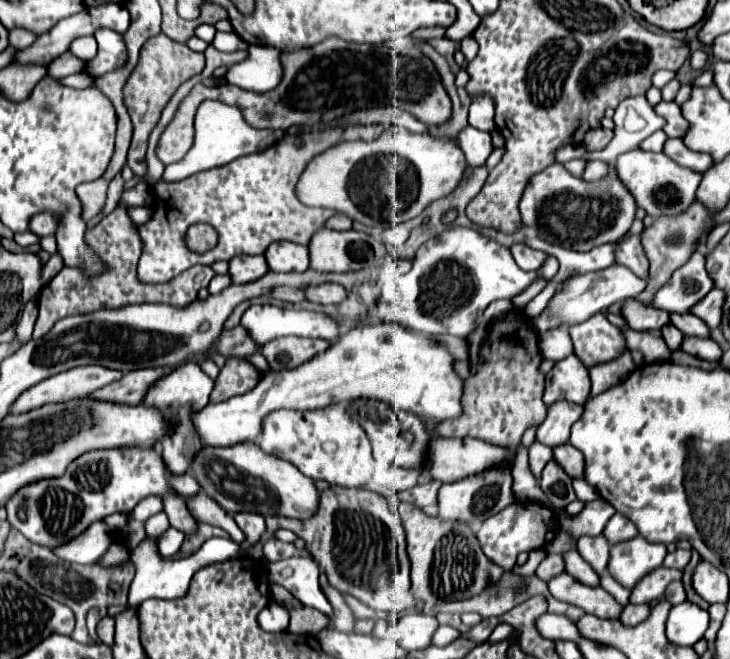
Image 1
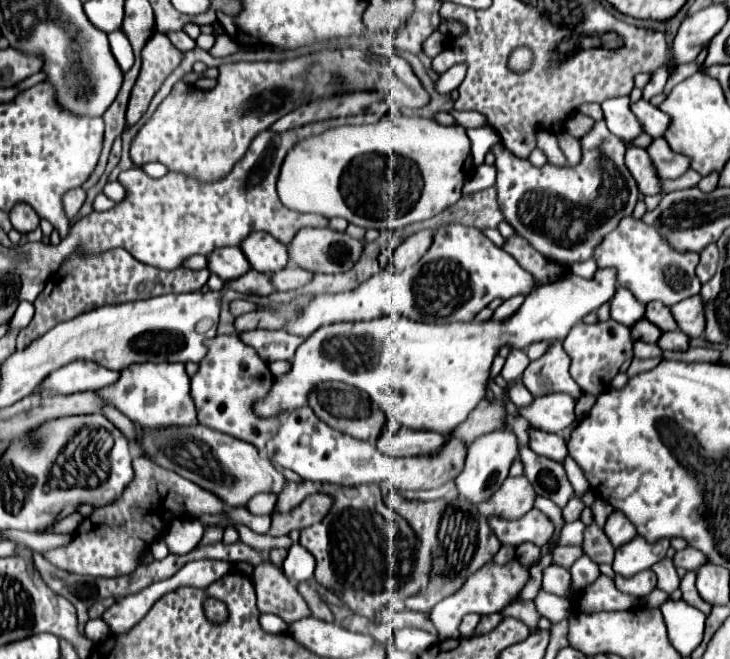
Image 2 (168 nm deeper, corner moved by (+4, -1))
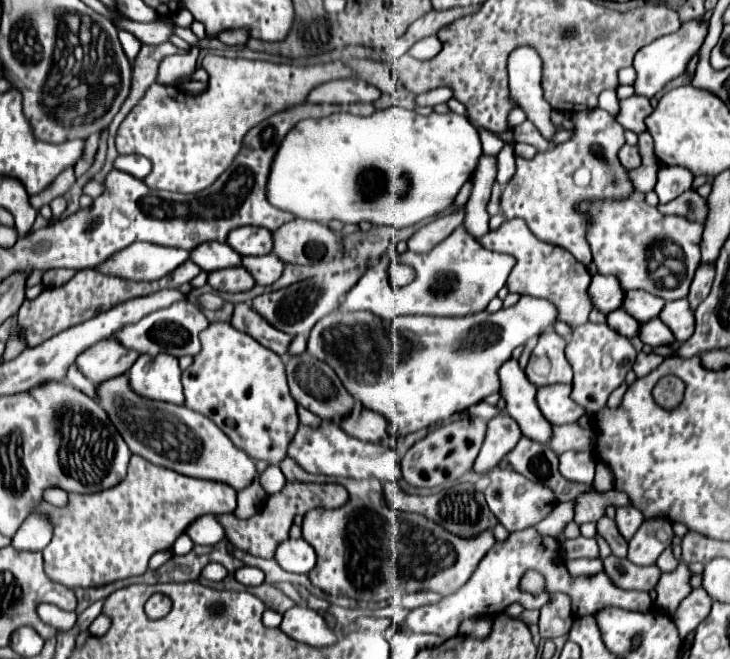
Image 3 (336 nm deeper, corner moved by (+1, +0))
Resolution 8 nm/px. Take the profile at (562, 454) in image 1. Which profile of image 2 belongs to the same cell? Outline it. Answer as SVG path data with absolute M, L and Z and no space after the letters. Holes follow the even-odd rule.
M533 426L527 432L529 432L529 448L533 448L541 456L563 462L563 456L567 456L567 446L561 434L549 434Z

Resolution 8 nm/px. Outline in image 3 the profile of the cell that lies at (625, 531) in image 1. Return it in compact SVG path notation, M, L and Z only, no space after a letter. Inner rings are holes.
M628 505L628 507L618 507L616 509L616 525L618 525L618 531L628 541L634 537L634 533L642 525L642 521L644 521L644 517L642 517L642 513L636 507L630 507Z

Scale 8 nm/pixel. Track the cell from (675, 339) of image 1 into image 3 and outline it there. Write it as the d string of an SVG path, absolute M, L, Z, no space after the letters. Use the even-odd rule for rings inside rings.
M624 309L612 311L612 313L608 315L608 325L614 327L614 331L618 331L620 335L624 335L624 337L628 337L628 339L636 337L638 331L640 331L640 323L638 323L632 315L628 315Z

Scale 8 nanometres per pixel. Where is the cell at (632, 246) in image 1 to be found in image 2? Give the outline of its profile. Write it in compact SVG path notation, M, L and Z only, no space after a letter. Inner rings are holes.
M633 214L625 216L619 226L609 232L601 240L601 244L595 246L593 258L597 262L597 268L615 268L617 284L631 290L641 304L659 300L665 306L673 306L685 298L699 294L701 290L699 278L695 276L699 252L677 252L669 246L667 238L661 238L657 228L633 218Z

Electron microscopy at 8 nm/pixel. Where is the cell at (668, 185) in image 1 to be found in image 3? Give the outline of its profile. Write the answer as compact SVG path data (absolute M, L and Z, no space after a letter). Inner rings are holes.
M624 145L624 147L620 149L618 157L620 157L620 161L622 161L622 165L624 165L626 169L634 169L634 167L638 167L638 163L640 163L638 147L632 147L632 145Z

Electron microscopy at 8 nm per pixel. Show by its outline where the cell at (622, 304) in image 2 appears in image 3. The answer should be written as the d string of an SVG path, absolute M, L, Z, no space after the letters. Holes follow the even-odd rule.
M594 275L592 283L590 283L590 297L594 307L598 307L602 313L610 313L610 311L618 311L622 309L622 297L624 297L624 289L618 283L618 279L610 277L610 275Z

